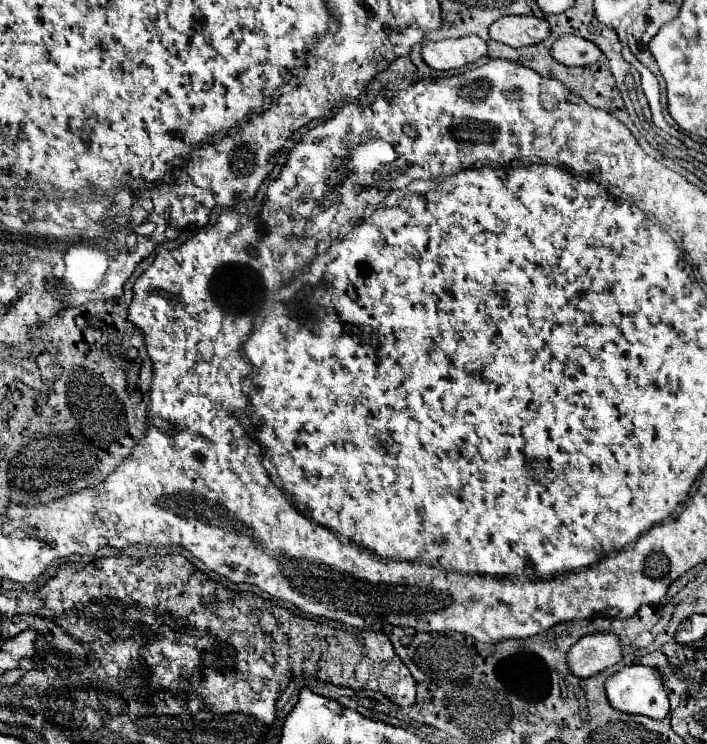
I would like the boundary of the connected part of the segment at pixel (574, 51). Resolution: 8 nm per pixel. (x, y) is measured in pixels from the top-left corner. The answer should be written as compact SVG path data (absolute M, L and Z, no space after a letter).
M571 34L555 40L555 44L551 46L551 56L565 66L589 66L603 54L593 42Z

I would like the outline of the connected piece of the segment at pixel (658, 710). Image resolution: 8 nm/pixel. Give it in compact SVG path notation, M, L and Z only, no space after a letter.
M629 664L623 670L615 672L605 682L609 704L621 712L629 714L643 714L655 720L663 720L669 714L669 698L663 684L663 674L657 668L649 668L643 664Z

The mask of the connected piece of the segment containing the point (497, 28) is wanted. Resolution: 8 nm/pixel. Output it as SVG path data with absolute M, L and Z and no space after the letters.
M503 16L489 26L489 36L513 48L539 44L551 34L545 18L537 16Z

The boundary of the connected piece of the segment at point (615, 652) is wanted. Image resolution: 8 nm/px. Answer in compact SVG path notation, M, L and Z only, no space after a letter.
M593 632L583 636L567 656L571 672L579 678L589 678L617 664L623 658L621 640L613 632Z

